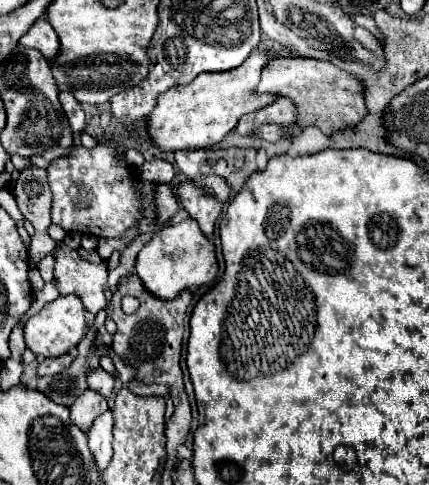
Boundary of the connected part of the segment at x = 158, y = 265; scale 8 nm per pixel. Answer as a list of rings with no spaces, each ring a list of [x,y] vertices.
[[[194,219],[170,225],[156,233],[152,241],[140,249],[136,259],[136,273],[142,279],[144,287],[160,299],[172,299],[182,289],[194,291],[204,283],[212,283],[218,275],[214,243],[202,233]]]

